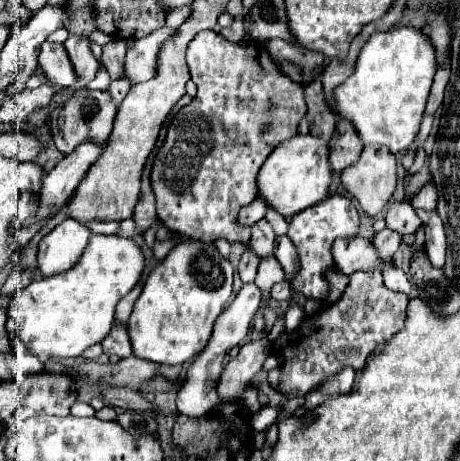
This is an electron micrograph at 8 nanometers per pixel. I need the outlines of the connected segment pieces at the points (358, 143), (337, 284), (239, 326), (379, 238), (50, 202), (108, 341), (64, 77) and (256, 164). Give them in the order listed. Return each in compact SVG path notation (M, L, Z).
M338 120L336 130L340 132L340 140L330 142L330 164L336 172L342 172L350 164L354 164L360 158L362 152L362 140L358 140L358 132L346 124L346 120Z
M332 268L332 272L328 274L328 280L330 280L330 284L332 284L332 290L330 290L330 296L328 296L326 302L336 302L348 286L349 277L337 268Z
M250 282L250 284L242 286L238 296L234 298L234 302L222 312L222 316L218 316L208 346L192 362L192 366L188 368L188 374L186 374L186 382L178 390L178 398L176 398L178 414L190 416L190 418L202 418L202 416L210 414L212 408L220 402L220 398L216 394L216 382L218 382L218 376L222 372L222 364L226 360L226 354L234 346L240 346L248 338L248 332L252 328L252 320L260 308L260 302L262 302L262 292L258 290L258 286L254 282Z
M384 228L382 232L374 234L374 236L370 238L370 242L378 248L380 258L392 258L394 252L398 250L400 242L402 242L402 236L398 236L398 232L390 232L388 228Z
M86 140L74 152L64 156L64 160L60 160L54 170L46 174L40 188L38 218L56 212L64 206L64 202L72 196L72 192L80 184L80 180L86 176L88 168L102 156L104 150L106 144L96 144L94 140Z
M114 324L110 334L102 340L102 346L104 346L104 352L108 356L118 356L118 358L128 358L132 356L132 348L130 348L130 336L126 332L124 326L120 324Z
M54 42L42 44L38 62L50 84L72 86L78 82L78 74L74 72L74 66L70 64L70 56L66 48L62 48L62 44L54 44Z
M204 30L200 32L190 44L188 44L188 68L190 68L190 76L192 80L196 82L198 86L198 94L194 96L194 100L184 106L176 116L174 120L170 122L170 128L168 128L168 134L166 134L166 140L164 140L164 146L158 150L156 158L154 158L154 164L152 164L152 188L154 188L154 194L156 194L156 212L158 212L158 218L160 222L172 230L172 232L178 232L178 234L184 234L186 238L192 238L192 240L202 240L202 242L216 242L220 238L228 240L228 242L240 242L240 244L248 244L250 242L250 228L242 228L238 224L238 210L246 204L250 204L256 196L258 196L258 184L256 184L256 176L260 172L260 166L264 164L264 160L268 158L268 154L278 146L282 144L284 140L292 138L298 134L298 122L300 118L306 114L306 102L304 102L304 88L302 84L290 80L288 76L282 74L282 70L272 62L272 58L268 56L268 52L260 46L260 44L240 44L240 42L230 42L226 40L222 34L216 34L214 30Z

